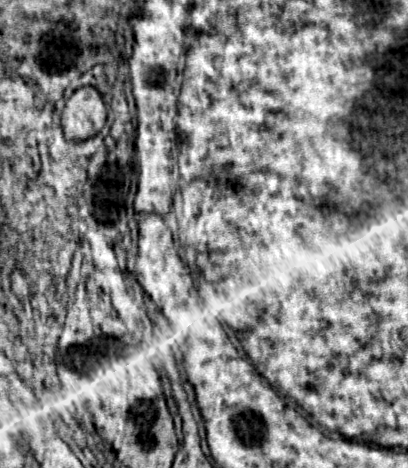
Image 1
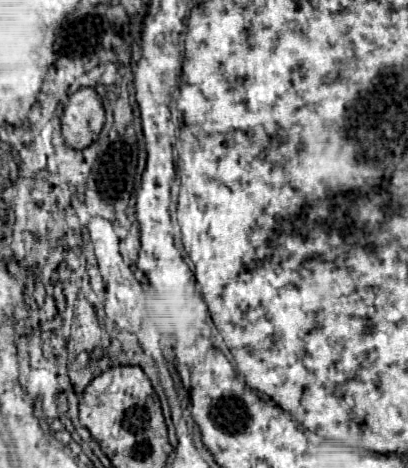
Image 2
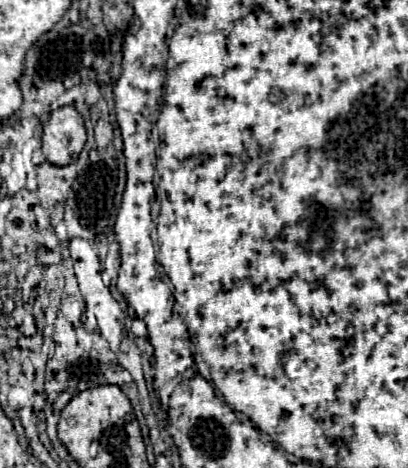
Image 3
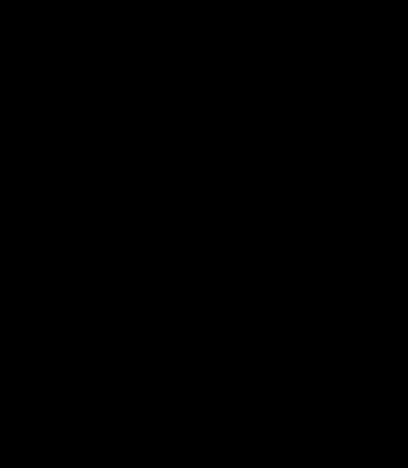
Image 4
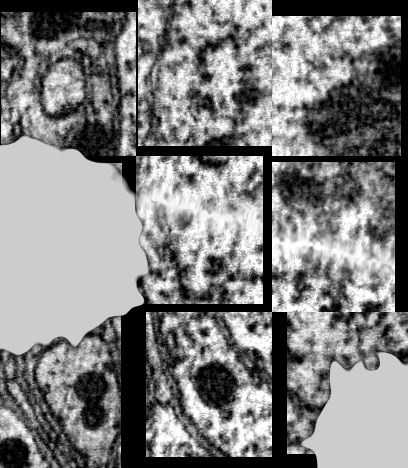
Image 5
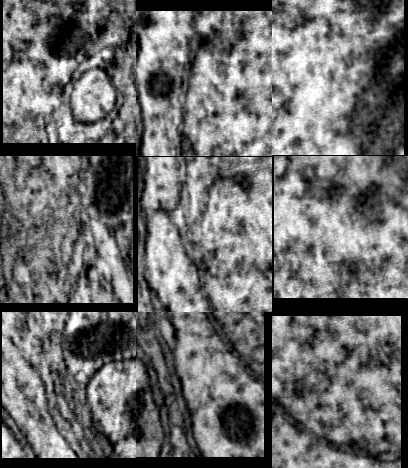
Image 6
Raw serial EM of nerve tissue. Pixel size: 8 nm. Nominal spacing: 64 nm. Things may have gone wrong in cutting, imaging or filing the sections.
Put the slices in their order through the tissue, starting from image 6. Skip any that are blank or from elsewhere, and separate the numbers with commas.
6, 1, 5, 3, 2

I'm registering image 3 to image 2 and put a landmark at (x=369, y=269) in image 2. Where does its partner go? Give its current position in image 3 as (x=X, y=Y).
(x=348, y=290)

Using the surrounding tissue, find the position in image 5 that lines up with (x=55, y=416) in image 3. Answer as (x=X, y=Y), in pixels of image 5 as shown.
(x=34, y=361)

